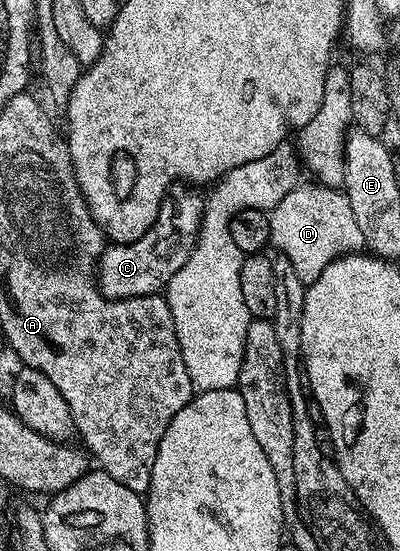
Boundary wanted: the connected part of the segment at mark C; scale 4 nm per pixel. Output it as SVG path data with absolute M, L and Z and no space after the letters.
M175 186L162 202L156 222L136 242L111 243L102 249L98 260L98 289L110 300L127 300L137 296L152 296L161 293L172 274L188 262L202 221L204 196L197 187Z

